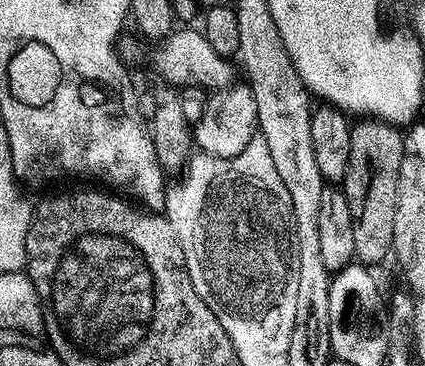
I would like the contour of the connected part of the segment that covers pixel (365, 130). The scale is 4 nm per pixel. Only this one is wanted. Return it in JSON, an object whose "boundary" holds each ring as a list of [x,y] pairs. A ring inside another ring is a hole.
{"boundary":[[[368,116],[352,126],[350,164],[342,189],[350,200],[354,216],[354,248],[361,263],[373,264],[393,253],[394,212],[398,208],[398,176],[404,155],[404,136],[401,127]]]}

